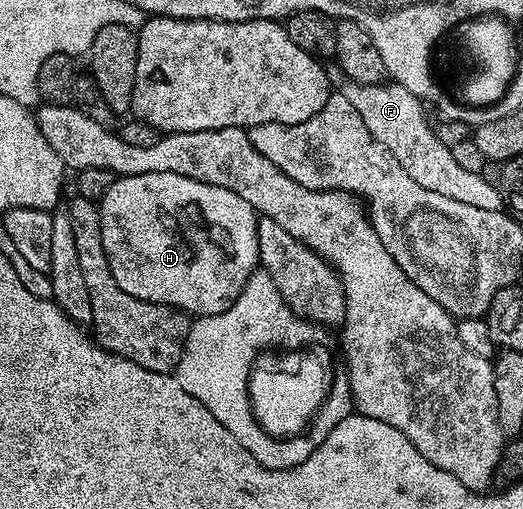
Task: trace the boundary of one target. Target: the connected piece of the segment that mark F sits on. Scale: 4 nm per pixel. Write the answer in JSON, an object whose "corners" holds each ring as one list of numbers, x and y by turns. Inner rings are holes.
{"corners":[[336,64,329,65,327,71,329,83,342,83,338,86,339,93,344,94,346,100,350,100,350,104,354,104,358,116,362,116,362,124,370,128,370,136,378,140,378,144,382,144,382,148,386,148,390,156,394,156,394,160,398,160,398,164,406,168,406,172,410,172,410,180,422,184,422,188,430,188,430,192,438,192,442,196,450,196,453,200,459,200,461,204,471,204,476,208,490,208,491,210,501,209,502,203,498,191,487,182,483,174,475,174,461,168,454,160,452,147,442,144,442,140,438,140,438,136,432,131,431,125,427,121,424,123,425,103,421,99,415,98,409,90,395,84,370,86,361,82,347,81,339,65]]}

